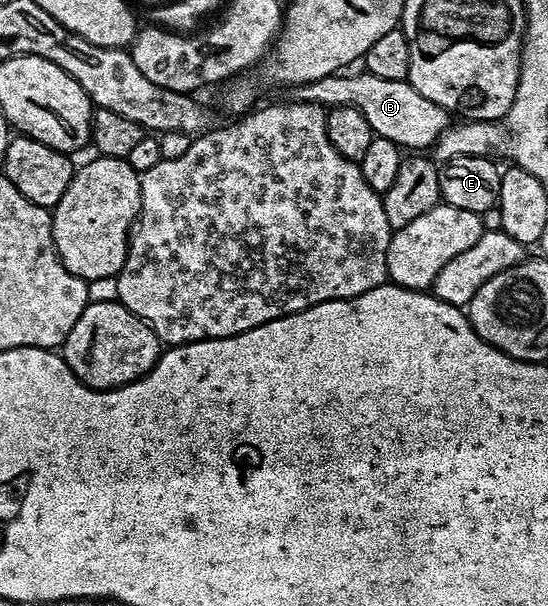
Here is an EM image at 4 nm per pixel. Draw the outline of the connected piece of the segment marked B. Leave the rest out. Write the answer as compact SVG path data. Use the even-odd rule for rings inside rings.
M359 72L323 77L295 86L290 93L291 100L315 103L321 107L348 105L362 111L375 136L390 139L404 151L424 151L427 145L428 148L435 146L437 139L448 130L449 113L436 103L430 103L430 99L422 99L422 95L418 95L418 91L414 91L414 87L407 81L378 79L378 75L373 73Z

